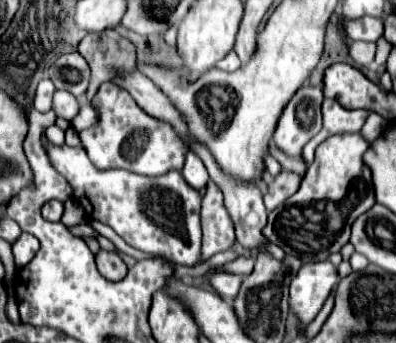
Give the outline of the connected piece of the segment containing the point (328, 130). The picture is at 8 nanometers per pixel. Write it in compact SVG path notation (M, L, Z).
M325 98L323 100L323 128L321 132L311 138L305 148L303 148L303 158L307 164L313 162L313 154L315 154L315 148L327 140L329 136L333 134L339 134L339 132L359 132L365 118L367 118L367 110L347 110L343 108L337 100L329 100Z

